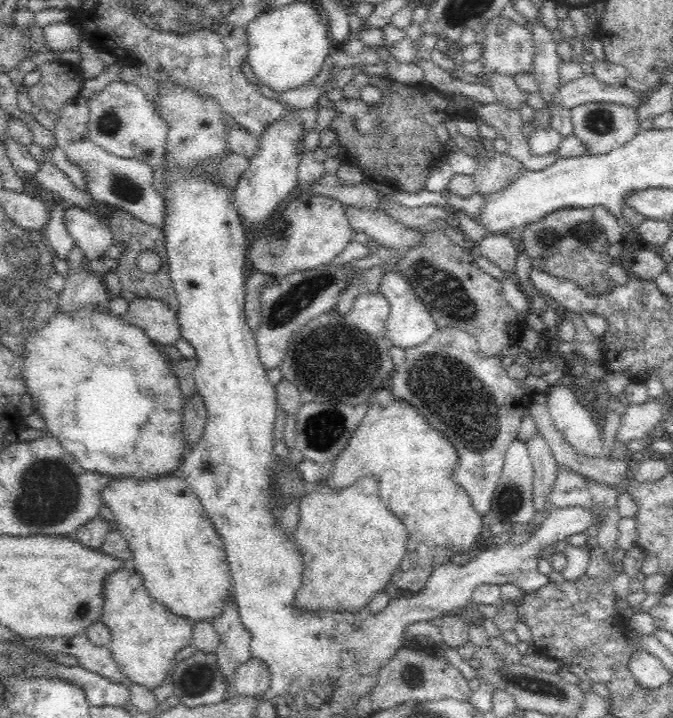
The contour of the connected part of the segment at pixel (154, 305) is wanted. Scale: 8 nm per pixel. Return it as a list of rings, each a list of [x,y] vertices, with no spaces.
[[[141,298],[129,304],[129,311],[123,318],[139,326],[157,346],[175,346],[183,338],[177,311],[165,302]]]

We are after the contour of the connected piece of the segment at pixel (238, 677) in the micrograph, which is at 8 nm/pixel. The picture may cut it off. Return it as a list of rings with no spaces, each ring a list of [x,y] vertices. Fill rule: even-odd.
[[[251,657],[234,672],[230,687],[233,695],[259,696],[268,691],[271,683],[271,672],[267,664],[259,658]]]

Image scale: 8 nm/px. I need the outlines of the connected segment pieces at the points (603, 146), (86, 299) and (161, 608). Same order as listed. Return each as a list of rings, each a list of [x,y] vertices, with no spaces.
[[[588,103],[570,111],[574,136],[585,141],[590,155],[601,155],[630,142],[642,130],[638,110],[619,104]]]
[[[75,247],[65,258],[68,263],[68,276],[59,296],[59,310],[74,312],[78,308],[94,306],[108,311],[112,297],[105,282],[96,276],[90,267],[84,251]]]
[[[130,565],[126,569],[116,571],[106,577],[104,581],[104,602],[100,622],[110,629],[112,640],[109,649],[112,658],[120,667],[125,678],[134,685],[146,686],[150,691],[156,690],[165,684],[168,678],[172,660],[177,652],[191,644],[196,621],[172,614],[163,604],[152,598],[142,577]]]

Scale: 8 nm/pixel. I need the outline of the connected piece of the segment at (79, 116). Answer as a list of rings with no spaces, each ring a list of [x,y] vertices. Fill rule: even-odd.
[[[78,96],[75,101],[68,103],[63,108],[61,117],[52,132],[55,135],[58,154],[67,154],[68,158],[78,164],[85,172],[89,198],[113,204],[134,216],[138,222],[154,226],[164,232],[164,228],[166,228],[166,205],[165,200],[152,188],[152,167],[136,160],[114,156],[96,146],[87,137],[89,119],[87,101],[83,96]]]

